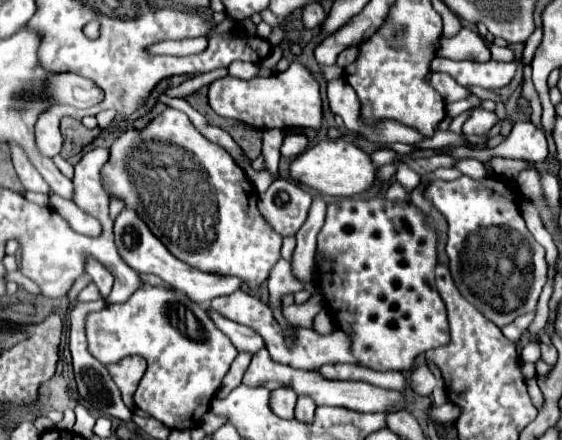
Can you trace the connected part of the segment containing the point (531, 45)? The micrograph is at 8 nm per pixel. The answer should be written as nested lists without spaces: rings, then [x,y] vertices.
[[[542,27],[535,29],[535,31],[526,41],[521,59],[523,64],[529,65],[531,64],[533,55],[535,54],[535,51],[539,46],[539,43],[541,42],[541,39],[543,37],[542,32],[543,32]]]

